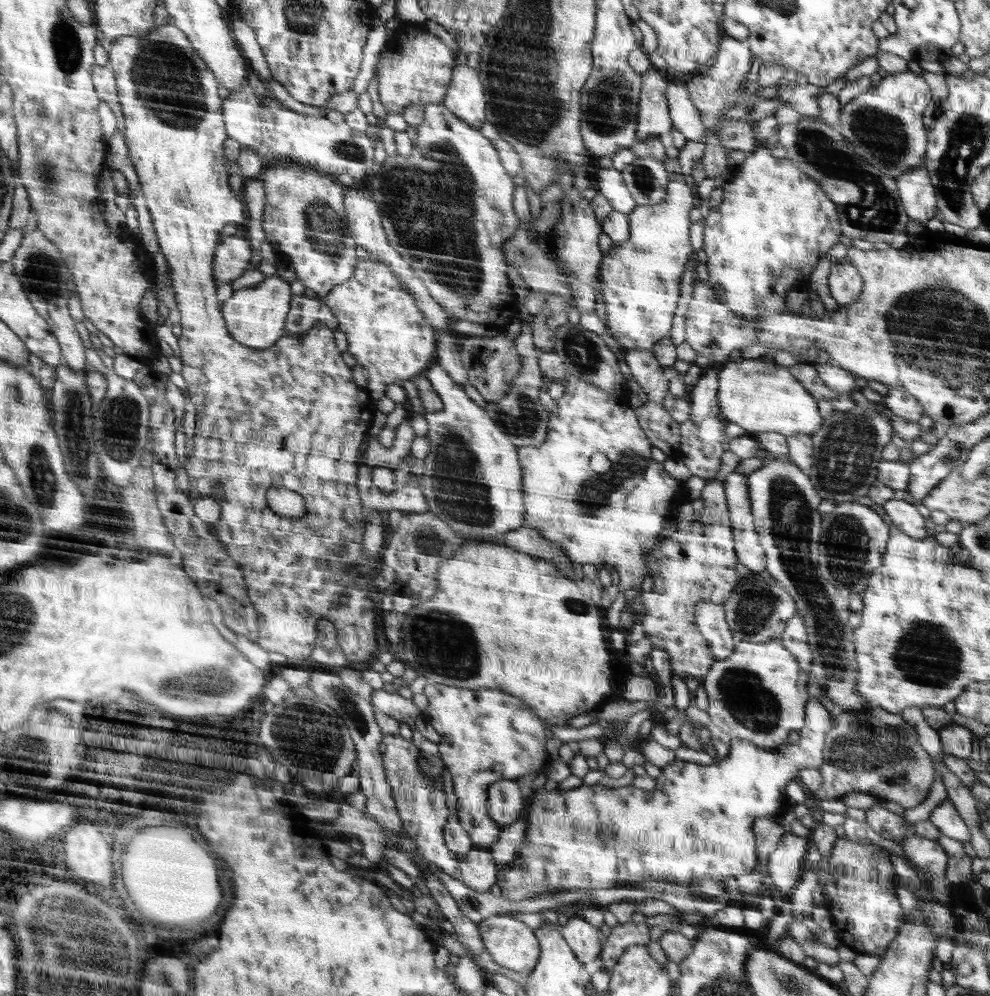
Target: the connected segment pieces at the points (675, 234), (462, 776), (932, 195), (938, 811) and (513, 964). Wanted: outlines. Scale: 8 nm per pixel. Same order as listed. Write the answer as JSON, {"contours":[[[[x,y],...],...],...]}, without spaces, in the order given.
{"contours":[[[[667,158],[663,162],[664,168],[666,169],[666,174],[668,177],[667,184],[667,196],[664,197],[662,202],[658,204],[640,206],[636,205],[636,208],[628,213],[630,222],[630,238],[622,242],[622,244],[615,243],[612,248],[608,250],[608,253],[604,256],[603,268],[599,272],[600,278],[600,290],[602,291],[602,298],[604,298],[604,308],[606,309],[606,324],[608,332],[612,335],[612,338],[618,342],[619,346],[623,346],[625,350],[651,350],[651,348],[658,342],[662,341],[666,337],[674,326],[674,316],[675,310],[678,308],[679,300],[682,297],[682,286],[684,274],[686,274],[687,266],[691,262],[692,256],[692,246],[690,246],[690,210],[694,208],[694,198],[692,198],[692,190],[687,185],[687,181],[684,178],[683,170],[681,169],[680,163],[677,159]]],[[[429,682],[423,690],[424,696],[428,699],[426,710],[421,712],[424,721],[442,736],[438,743],[438,752],[446,769],[452,775],[454,794],[457,798],[457,814],[462,828],[468,832],[474,846],[490,848],[499,841],[505,833],[502,826],[486,812],[486,790],[490,784],[508,779],[518,780],[520,774],[537,773],[538,768],[544,764],[546,750],[546,724],[538,718],[538,715],[528,707],[528,704],[516,696],[500,690],[486,689],[461,689],[455,686],[446,686]]],[[[923,163],[895,179],[908,219],[925,224],[936,216],[936,193]]],[[[949,800],[940,803],[930,813],[929,819],[945,836],[962,842],[970,840],[971,832],[967,824]]],[[[499,914],[481,920],[478,928],[484,946],[496,964],[525,975],[530,974],[538,964],[541,946],[538,946],[538,936],[535,931],[527,923],[510,914],[508,916]]]]}

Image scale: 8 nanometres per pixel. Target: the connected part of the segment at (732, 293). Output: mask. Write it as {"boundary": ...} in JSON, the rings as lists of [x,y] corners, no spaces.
{"boundary":[[[766,147],[748,153],[722,186],[722,203],[718,207],[705,207],[703,250],[708,256],[708,283],[727,307],[745,321],[783,313],[786,292],[790,292],[796,280],[814,271],[820,256],[840,240],[843,232],[838,208],[823,187],[811,175],[804,174],[792,159],[777,159],[770,153]]]}

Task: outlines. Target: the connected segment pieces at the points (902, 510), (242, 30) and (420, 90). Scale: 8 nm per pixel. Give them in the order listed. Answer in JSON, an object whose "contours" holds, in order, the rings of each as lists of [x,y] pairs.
{"contours":[[[[892,497],[884,505],[884,513],[894,526],[897,526],[904,534],[914,538],[928,538],[926,533],[931,525],[929,518],[921,507],[913,506],[903,498]]],[[[232,20],[232,32],[238,41],[242,54],[250,61],[250,66],[264,80],[272,78],[268,63],[265,61],[262,49],[255,39],[255,33],[242,20]]],[[[396,21],[391,32],[401,44],[396,50],[386,51],[375,66],[378,98],[387,114],[401,113],[408,105],[442,103],[450,88],[456,67],[452,49],[437,35],[414,30],[414,25]]]]}

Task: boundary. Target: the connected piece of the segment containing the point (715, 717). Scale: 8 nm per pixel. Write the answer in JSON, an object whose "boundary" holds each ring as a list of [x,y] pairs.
{"boundary":[[[777,639],[768,642],[747,642],[742,640],[735,644],[733,653],[723,661],[715,662],[710,672],[701,683],[707,692],[708,707],[706,712],[714,725],[728,734],[731,739],[740,738],[756,744],[758,748],[774,749],[786,743],[792,730],[800,732],[804,727],[804,708],[808,704],[809,670],[799,665],[798,659]]]}

